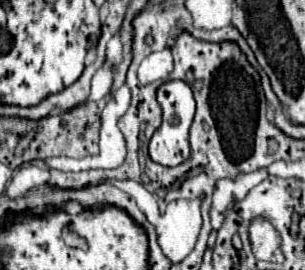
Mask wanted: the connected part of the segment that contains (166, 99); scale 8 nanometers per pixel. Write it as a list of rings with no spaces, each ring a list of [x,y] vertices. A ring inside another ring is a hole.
[[[165,81],[157,89],[157,101],[163,107],[163,123],[161,127],[153,133],[149,141],[149,157],[166,167],[175,167],[183,163],[189,157],[189,127],[195,115],[195,101],[193,101],[193,91],[185,81]]]

